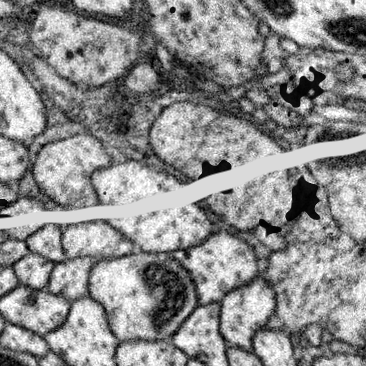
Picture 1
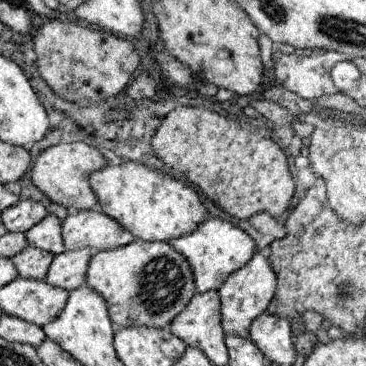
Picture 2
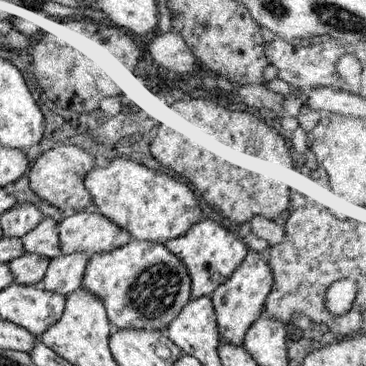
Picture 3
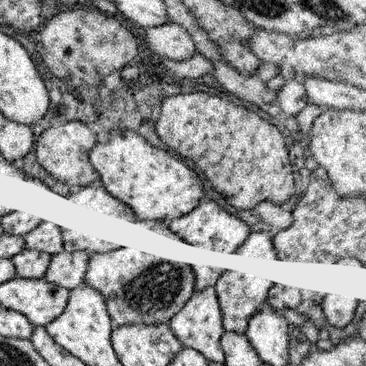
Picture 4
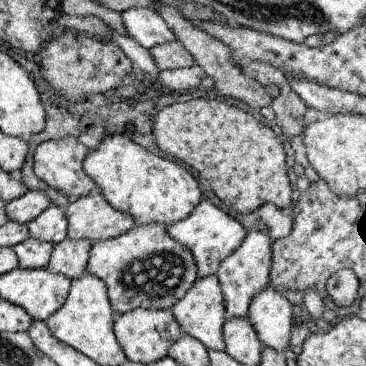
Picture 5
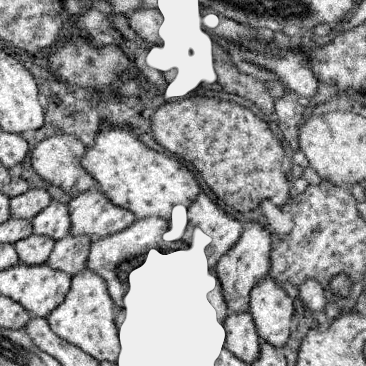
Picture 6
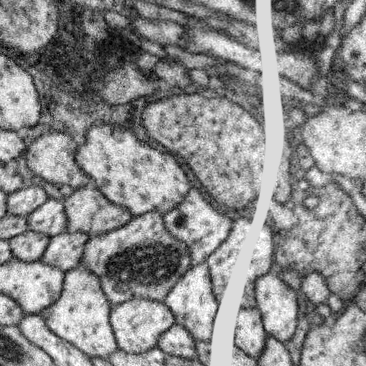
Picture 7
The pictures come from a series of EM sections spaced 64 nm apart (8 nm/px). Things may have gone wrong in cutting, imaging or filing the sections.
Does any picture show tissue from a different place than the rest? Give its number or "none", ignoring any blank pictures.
none

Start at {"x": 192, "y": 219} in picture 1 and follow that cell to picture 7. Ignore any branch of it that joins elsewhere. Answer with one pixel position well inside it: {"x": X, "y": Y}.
{"x": 120, "y": 166}

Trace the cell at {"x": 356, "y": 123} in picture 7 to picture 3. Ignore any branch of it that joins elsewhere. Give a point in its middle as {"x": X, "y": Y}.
{"x": 363, "y": 157}

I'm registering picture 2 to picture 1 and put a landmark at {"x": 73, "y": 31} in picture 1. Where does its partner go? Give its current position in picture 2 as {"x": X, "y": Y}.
{"x": 75, "y": 41}

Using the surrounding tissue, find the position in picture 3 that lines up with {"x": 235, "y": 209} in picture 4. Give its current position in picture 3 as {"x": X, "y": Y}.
{"x": 231, "y": 220}

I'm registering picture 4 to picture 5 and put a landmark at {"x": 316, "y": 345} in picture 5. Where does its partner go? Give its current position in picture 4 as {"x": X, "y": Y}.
{"x": 312, "y": 361}

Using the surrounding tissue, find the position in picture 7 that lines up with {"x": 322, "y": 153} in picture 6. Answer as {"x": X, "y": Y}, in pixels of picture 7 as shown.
{"x": 330, "y": 153}

